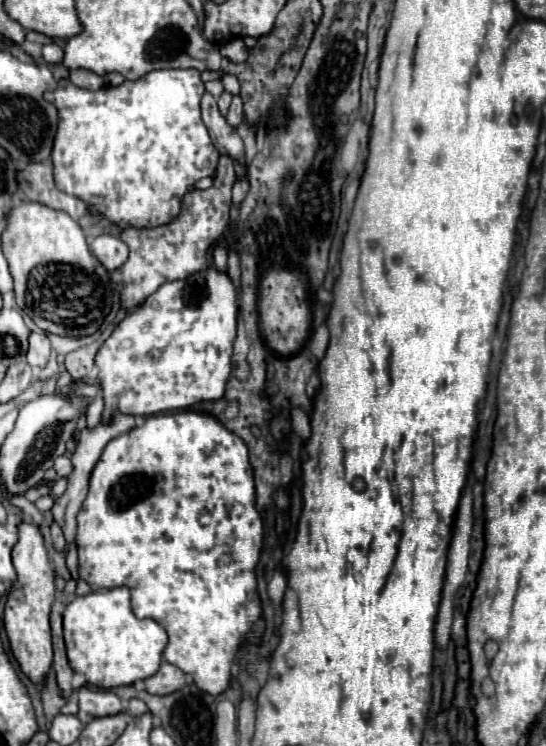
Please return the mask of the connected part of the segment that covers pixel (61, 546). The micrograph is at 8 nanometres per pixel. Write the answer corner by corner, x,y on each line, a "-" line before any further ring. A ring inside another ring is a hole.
52,523
50,529
52,529
52,543
54,543
54,549
56,549
56,551
64,551
64,549
66,549
66,539
64,539
64,533
62,533
60,525
58,525
58,523

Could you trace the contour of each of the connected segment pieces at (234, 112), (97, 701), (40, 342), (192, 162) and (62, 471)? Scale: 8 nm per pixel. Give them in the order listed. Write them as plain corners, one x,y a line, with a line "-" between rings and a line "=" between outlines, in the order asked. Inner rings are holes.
238,95
232,97
232,105
230,105
230,111
226,115
226,121
232,125
232,127
238,127
242,123
242,99
=
78,689
80,699
80,711
78,719
82,723
90,723
94,717
106,717
106,715
118,715
124,711
122,701
112,691
92,691
92,689
=
30,333
30,349
28,349
28,363
32,367
46,367
50,359
50,341
44,333
=
158,69
158,71
150,71
144,77
136,79
136,81
124,81
122,85
116,87
102,87
98,91
88,91
88,89
80,89
76,85
72,85
68,79
58,81
58,87
50,93
46,93
46,99
58,109
60,121
58,121
58,133
54,139
54,153
52,153
52,161
54,161
54,181
58,185
58,189
62,189
64,193
82,197
82,201
94,201
94,205
98,205
98,209
102,209
102,213
106,213
106,219
110,219
112,223
116,223
118,227
126,229
126,227
154,227
154,225
166,225
170,223
180,209
180,199
186,191
192,189
192,183
202,179
202,177
212,177
216,173
216,163
218,163
218,149
212,145
210,135
202,123
200,117
200,97
204,93
204,83
200,79
200,71
196,69
=
65,455
57,457
57,460
54,461
53,468
57,471
58,477
67,477
73,471
72,462

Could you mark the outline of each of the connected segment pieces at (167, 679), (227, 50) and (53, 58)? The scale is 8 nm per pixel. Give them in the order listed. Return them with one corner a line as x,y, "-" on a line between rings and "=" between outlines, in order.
164,661
158,673
148,677
144,685
146,685
146,691
152,695
170,695
186,685
186,675
176,665
170,665
=
236,37
236,39
228,41
226,45
222,45
220,53
222,53
222,57
228,57
234,63
242,63
248,57
248,47
244,45
244,41
240,37
=
48,43
42,49
42,57
46,63
60,63
62,61
62,47
56,43

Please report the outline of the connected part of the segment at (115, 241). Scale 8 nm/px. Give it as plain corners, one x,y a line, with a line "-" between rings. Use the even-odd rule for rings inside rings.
100,235
94,237
90,241
90,249
94,253
94,257
98,257
98,261
112,273
118,267
122,267
128,259
128,245
114,235

